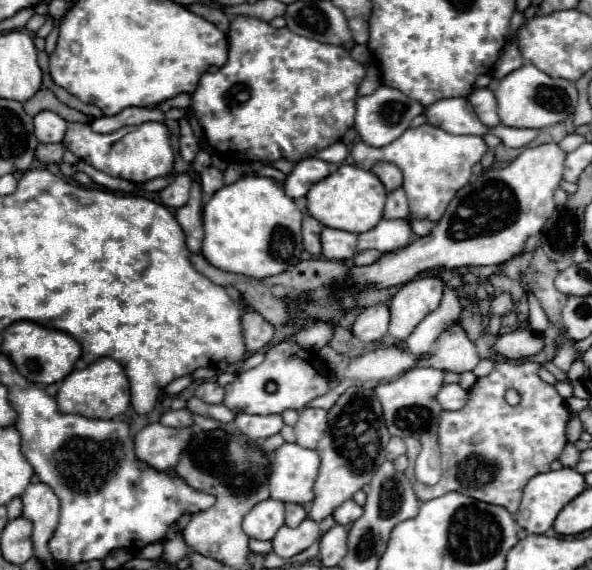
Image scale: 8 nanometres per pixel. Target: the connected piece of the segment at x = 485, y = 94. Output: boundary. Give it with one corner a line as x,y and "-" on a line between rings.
474,87
466,99
472,103
479,120
487,127
495,127
500,124
496,109
497,99
488,87

